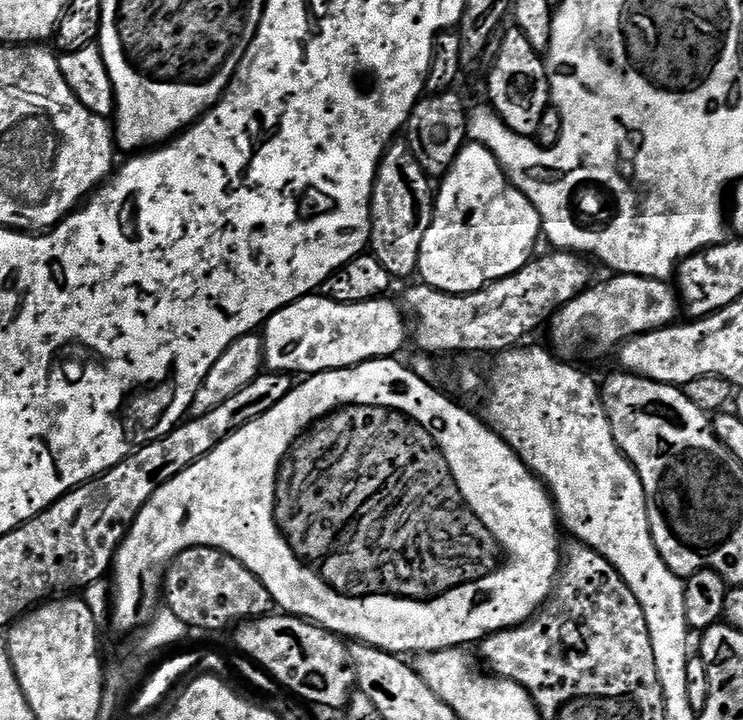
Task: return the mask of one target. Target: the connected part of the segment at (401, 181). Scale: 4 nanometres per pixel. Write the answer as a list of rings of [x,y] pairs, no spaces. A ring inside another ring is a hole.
[[[407,142],[392,143],[378,166],[372,191],[370,252],[397,281],[415,277],[420,266],[422,238],[430,230],[434,207],[434,188],[428,184],[431,184],[430,178],[418,166]]]

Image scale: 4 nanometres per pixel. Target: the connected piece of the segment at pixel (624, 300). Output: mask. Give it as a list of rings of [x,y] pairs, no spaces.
[[[623,274],[611,278],[613,280],[605,284],[593,283],[552,314],[548,324],[549,345],[555,353],[564,358],[576,358],[572,356],[578,355],[587,344],[592,352],[608,352],[611,348],[613,351],[624,341],[655,328],[667,328],[677,319],[678,292],[668,280]]]

